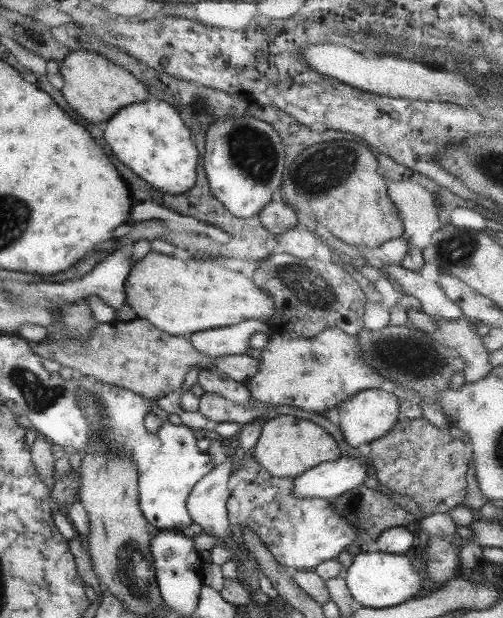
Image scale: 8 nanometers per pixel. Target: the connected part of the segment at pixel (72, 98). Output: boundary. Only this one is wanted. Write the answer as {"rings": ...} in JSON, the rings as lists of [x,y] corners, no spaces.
{"rings":[[[75,50],[69,53],[60,64],[60,75],[65,84],[61,89],[69,106],[79,112],[83,118],[93,122],[107,122],[121,108],[131,104],[144,102],[149,98],[145,86],[122,67],[113,64],[105,56],[99,56],[85,50]]]}

